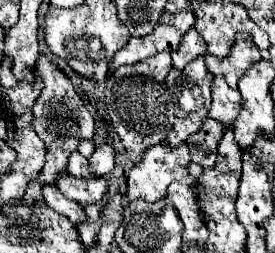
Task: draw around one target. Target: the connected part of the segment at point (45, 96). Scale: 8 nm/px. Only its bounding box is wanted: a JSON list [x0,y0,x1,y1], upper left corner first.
[24,55,96,205]

